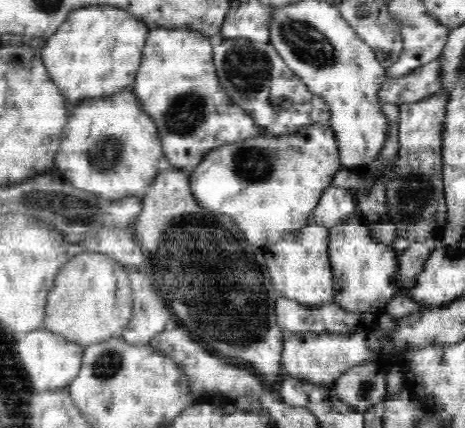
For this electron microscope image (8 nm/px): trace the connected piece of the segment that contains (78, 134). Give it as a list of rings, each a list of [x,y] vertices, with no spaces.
[[[127,89],[109,97],[80,101],[73,108],[63,130],[54,170],[60,170],[70,186],[92,192],[98,200],[117,201],[141,195],[168,168],[170,164],[152,117]]]

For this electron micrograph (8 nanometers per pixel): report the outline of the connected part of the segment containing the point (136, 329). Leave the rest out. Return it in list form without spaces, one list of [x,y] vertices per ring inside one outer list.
[[[127,268],[133,290],[133,314],[128,327],[121,336],[131,345],[146,345],[149,340],[170,326],[170,310],[150,286],[144,271]]]

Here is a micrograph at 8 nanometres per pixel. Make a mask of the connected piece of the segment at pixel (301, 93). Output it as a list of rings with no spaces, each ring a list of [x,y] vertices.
[[[247,38],[223,39],[213,45],[214,58],[213,63],[224,91],[230,97],[230,100],[238,105],[244,112],[248,113],[254,124],[258,128],[272,135],[294,134],[295,131],[302,130],[304,126],[310,126],[314,122],[328,122],[331,119],[330,107],[323,97],[318,94],[312,94],[302,79],[294,74],[293,70],[283,61],[283,58],[275,46],[269,42],[262,43]]]

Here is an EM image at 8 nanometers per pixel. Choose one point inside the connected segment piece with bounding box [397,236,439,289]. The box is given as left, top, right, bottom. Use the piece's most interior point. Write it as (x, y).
(411, 261)

